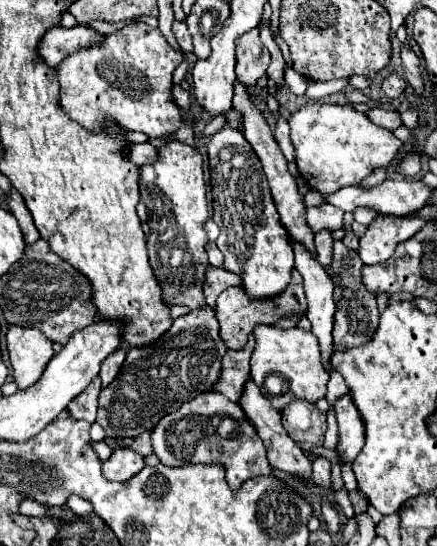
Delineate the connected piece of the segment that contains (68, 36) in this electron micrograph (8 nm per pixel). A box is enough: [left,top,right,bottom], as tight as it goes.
[42,26,106,66]

